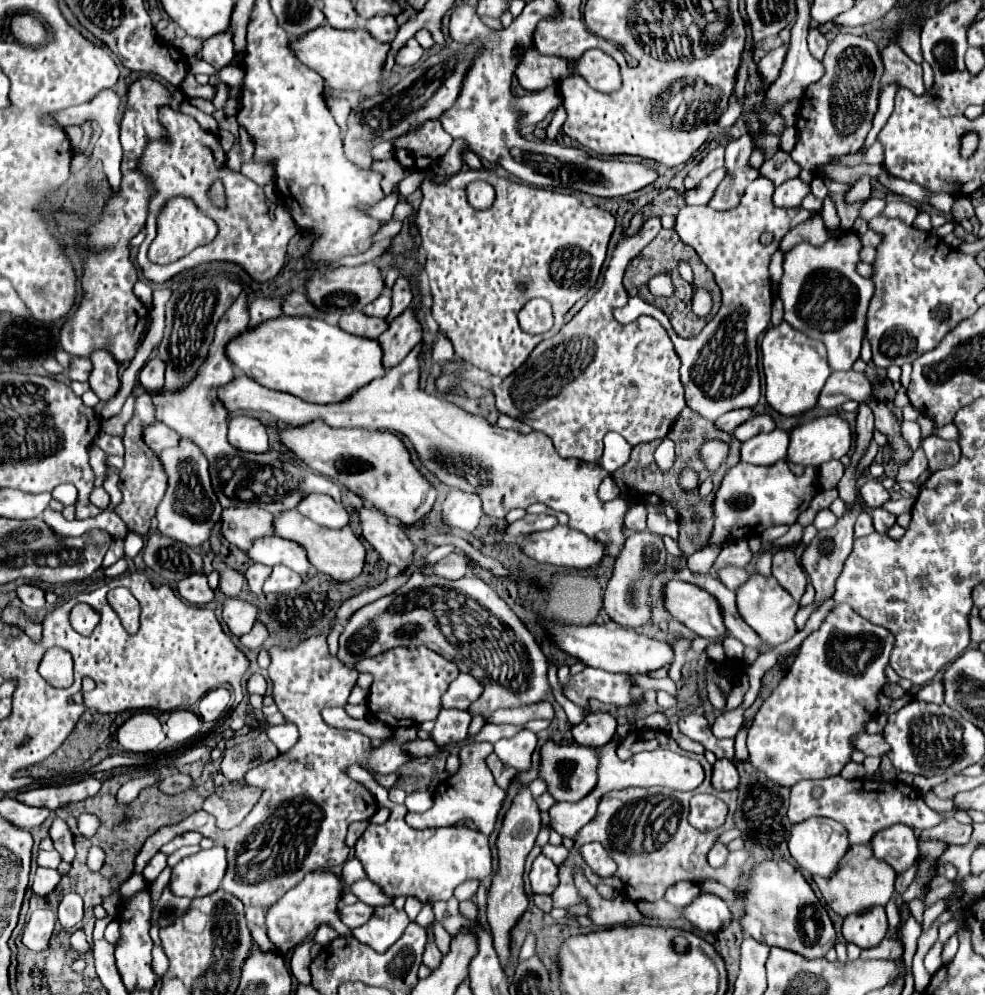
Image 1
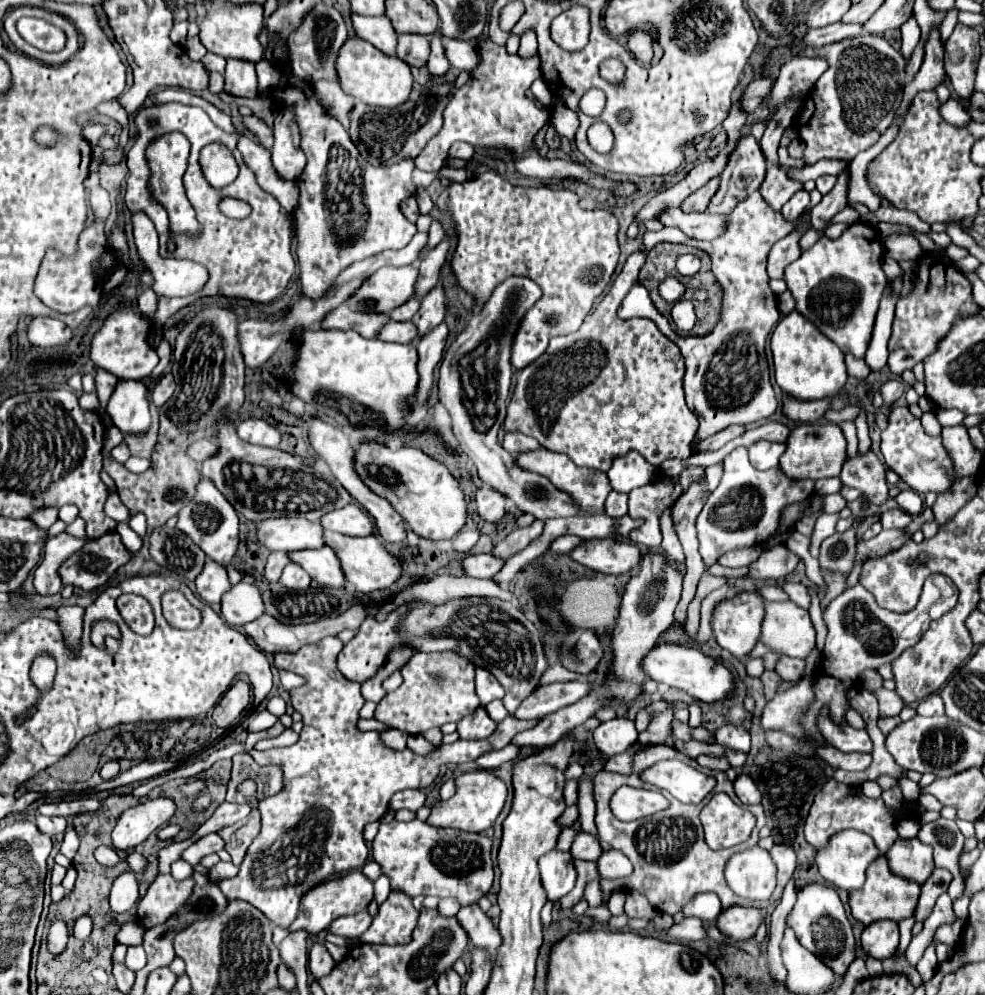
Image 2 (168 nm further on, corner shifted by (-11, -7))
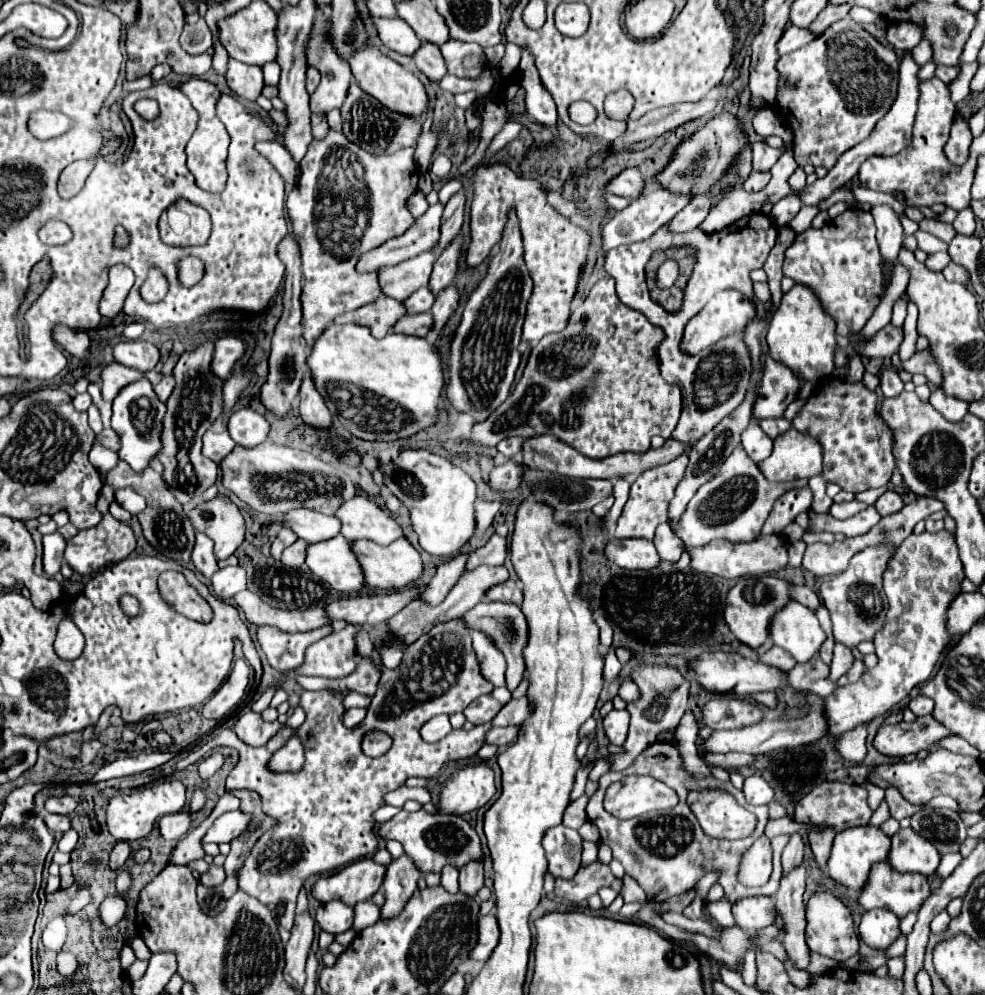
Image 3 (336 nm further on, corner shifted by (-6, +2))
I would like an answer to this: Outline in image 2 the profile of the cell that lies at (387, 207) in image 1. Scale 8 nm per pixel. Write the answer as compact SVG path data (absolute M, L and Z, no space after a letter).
M410 197L410 199L406 199L404 203L402 203L402 213L406 213L406 219L408 221L412 221L412 223L416 223L416 219L418 219L418 203L416 203L416 199L414 197Z

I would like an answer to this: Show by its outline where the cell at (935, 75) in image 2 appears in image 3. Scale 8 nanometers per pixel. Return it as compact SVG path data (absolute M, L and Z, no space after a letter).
M935 62L935 76L939 78L939 80L943 80L945 84L949 84L949 82L953 82L955 78L957 78L957 74L960 72L960 67L949 67L943 64L939 64L939 62Z

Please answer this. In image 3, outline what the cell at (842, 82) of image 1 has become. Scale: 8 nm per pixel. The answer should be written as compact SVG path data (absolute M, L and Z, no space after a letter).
M851 18L831 24L817 40L795 50L793 54L781 56L777 70L781 74L777 86L777 106L793 130L793 152L799 166L811 164L833 168L845 150L853 148L873 132L873 126L889 112L889 106L897 98L899 56L895 48L881 44Z

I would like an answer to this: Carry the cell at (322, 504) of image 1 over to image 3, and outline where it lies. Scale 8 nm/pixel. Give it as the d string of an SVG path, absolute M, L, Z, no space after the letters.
M357 494L343 502L335 516L341 520L341 534L353 542L357 538L371 538L377 544L391 544L401 538L403 532L393 520L389 510L381 508L377 502L369 500L365 494Z

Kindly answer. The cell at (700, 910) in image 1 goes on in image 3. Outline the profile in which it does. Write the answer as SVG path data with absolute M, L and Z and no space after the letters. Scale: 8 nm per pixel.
M767 896L743 898L733 904L733 918L735 924L747 932L757 932L777 918L777 910Z

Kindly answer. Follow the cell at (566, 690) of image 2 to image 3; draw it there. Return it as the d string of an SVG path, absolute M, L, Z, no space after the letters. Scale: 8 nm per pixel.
M517 698L517 700L509 700L499 714L493 718L493 726L515 726L521 724L529 714L533 714L533 706L529 706L529 698Z

